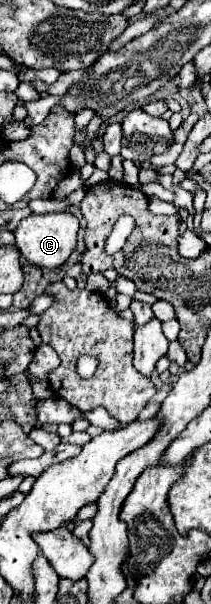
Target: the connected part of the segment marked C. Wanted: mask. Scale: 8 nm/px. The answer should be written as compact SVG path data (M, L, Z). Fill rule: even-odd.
M49 212L49 214L31 214L25 218L17 230L17 248L25 256L29 264L41 266L41 268L59 268L67 262L67 258L73 254L77 246L77 232L79 232L79 220L71 212Z

